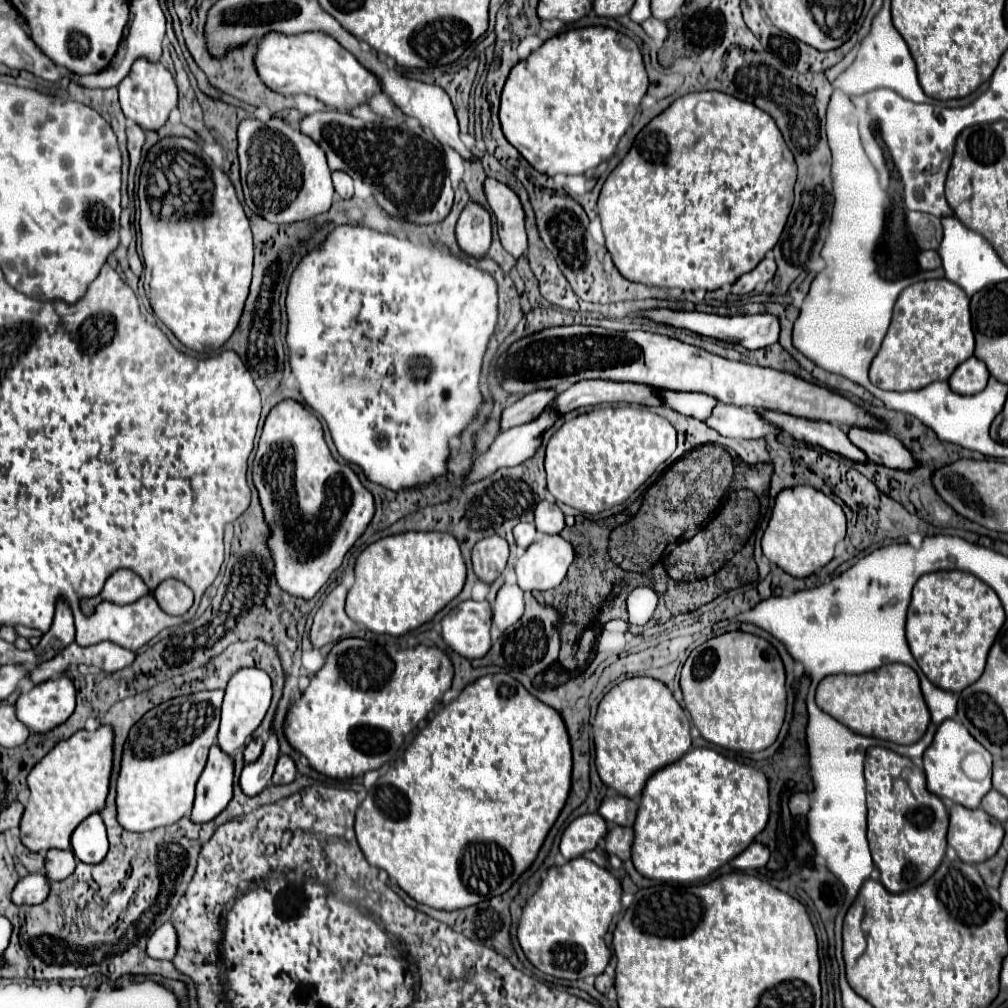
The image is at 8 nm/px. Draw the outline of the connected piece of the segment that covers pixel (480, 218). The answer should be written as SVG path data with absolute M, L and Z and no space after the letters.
M469 203L457 221L457 245L463 253L475 259L483 259L491 245L491 217L477 205Z

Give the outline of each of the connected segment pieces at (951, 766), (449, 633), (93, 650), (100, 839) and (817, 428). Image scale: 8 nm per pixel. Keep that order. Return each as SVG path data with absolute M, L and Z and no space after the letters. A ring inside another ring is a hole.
M949 719L947 723L941 723L941 727L935 733L935 739L933 739L931 747L923 755L923 769L925 769L925 775L927 775L927 789L931 793L935 793L937 797L941 797L941 799L949 797L953 803L963 805L967 809L977 809L981 805L981 799L991 791L991 787L993 787L991 785L991 765L993 765L991 753L979 741L975 741L971 737L971 733L955 719ZM969 753L983 755L983 761L987 765L987 777L973 779L963 771L963 759Z
M487 601L459 603L441 625L445 643L467 659L483 657L491 649L491 607Z
M103 641L99 645L89 645L89 647L79 647L77 643L71 643L69 647L59 651L59 655L55 655L51 661L35 667L29 675L29 679L37 685L37 683L51 679L51 675L65 673L69 669L69 665L81 665L81 663L93 665L93 667L99 667L99 669L111 673L111 671L119 671L119 669L131 665L133 661L135 661L135 653L123 649L115 643Z
M99 813L89 815L71 835L71 849L81 863L101 863L109 851L105 825Z
M759 411L759 413L765 415L765 419L771 419L771 423L781 427L785 433L793 435L797 441L823 447L855 463L869 463L867 455L849 441L847 431L841 429L839 425L831 425L823 421L807 421L793 415L783 415L779 411Z

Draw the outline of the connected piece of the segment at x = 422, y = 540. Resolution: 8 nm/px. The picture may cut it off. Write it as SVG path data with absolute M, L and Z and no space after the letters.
M407 531L371 543L355 565L355 585L347 595L347 615L373 633L401 637L433 619L463 589L467 567L455 537Z

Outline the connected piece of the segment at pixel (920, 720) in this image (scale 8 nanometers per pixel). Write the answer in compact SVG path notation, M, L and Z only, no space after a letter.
M883 665L873 673L829 675L817 687L817 705L855 733L911 745L919 741L931 721L917 673L909 665Z

